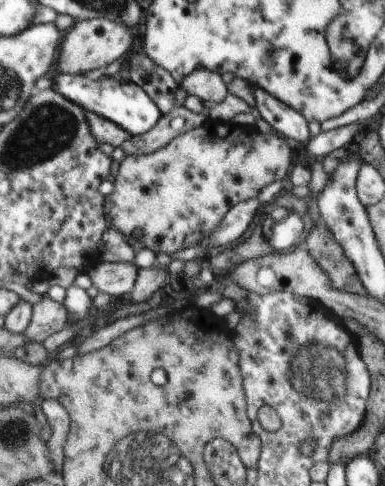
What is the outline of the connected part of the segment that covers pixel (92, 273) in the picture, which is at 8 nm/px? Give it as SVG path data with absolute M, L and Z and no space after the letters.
M99 261L85 273L87 273L99 293L105 293L110 297L123 296L123 294L131 292L137 271L138 267L135 263Z

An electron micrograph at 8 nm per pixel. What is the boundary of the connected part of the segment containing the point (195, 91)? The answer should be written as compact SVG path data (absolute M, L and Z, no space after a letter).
M197 67L191 74L185 75L179 87L187 95L197 96L199 100L212 104L221 102L227 94L227 84L223 83L220 73L203 67Z

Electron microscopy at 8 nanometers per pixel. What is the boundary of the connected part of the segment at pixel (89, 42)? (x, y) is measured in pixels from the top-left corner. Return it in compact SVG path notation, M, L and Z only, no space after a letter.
M80 19L71 25L64 33L60 44L60 57L57 60L56 70L59 73L83 75L89 71L103 70L103 66L117 60L129 46L131 46L131 32L124 24L111 19Z

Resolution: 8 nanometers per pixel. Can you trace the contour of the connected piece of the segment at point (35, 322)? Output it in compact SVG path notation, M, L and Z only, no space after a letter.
M45 296L39 303L32 305L32 313L23 336L31 343L41 343L53 332L63 328L67 312L64 306Z

